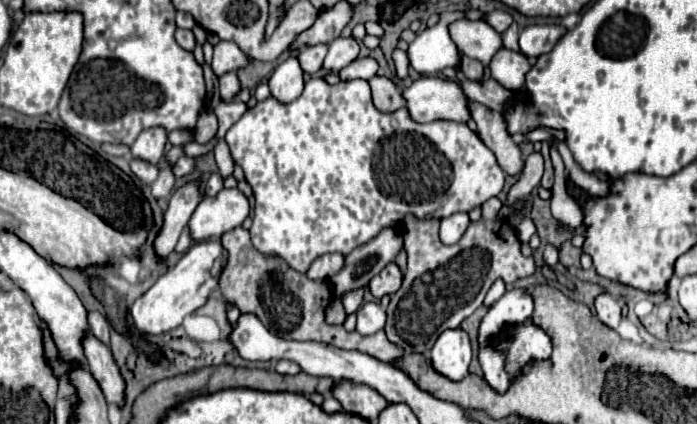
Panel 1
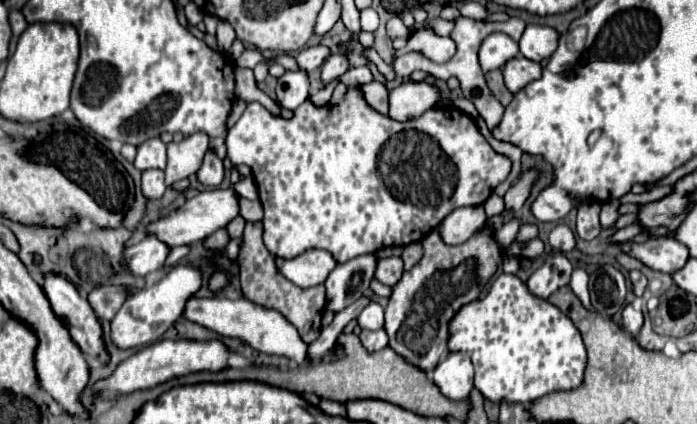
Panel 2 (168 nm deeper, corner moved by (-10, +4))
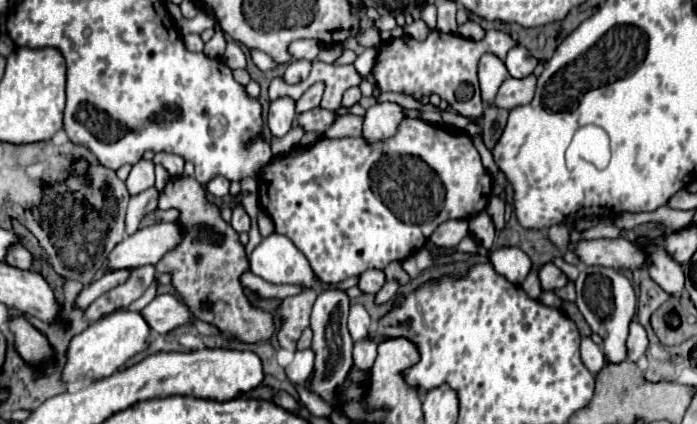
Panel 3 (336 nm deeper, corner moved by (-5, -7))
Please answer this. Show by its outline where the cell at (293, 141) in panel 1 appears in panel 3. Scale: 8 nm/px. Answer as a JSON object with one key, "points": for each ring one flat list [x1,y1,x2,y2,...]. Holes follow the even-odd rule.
{"points":[[405,118,393,138,379,140,375,144,367,144,367,140,363,140,363,136,357,136,357,138,347,136,347,138,339,138,339,140,331,140,327,136,321,136,315,144,295,146,289,154,283,154,279,158,271,158,267,164,263,164,263,168,259,168,257,180,259,180,259,192,257,194,259,194,261,210,265,214,269,214,269,218,273,220,275,234,287,236,307,256,311,268,315,270,319,280,325,282,325,284,343,282,345,278,363,274,369,268,381,268,383,270,393,260,409,258,413,252,419,252,427,244,433,230,439,224,443,224,445,220,449,220,449,218,469,220,469,218,477,216,479,212,483,212,487,208,487,202,491,198,491,188,493,188,493,178,485,170,485,166,481,164,481,156,479,156,477,148,473,146,473,140,467,134,449,130,445,126,433,126,433,124,427,124,425,120,419,120,419,118,417,120]]}

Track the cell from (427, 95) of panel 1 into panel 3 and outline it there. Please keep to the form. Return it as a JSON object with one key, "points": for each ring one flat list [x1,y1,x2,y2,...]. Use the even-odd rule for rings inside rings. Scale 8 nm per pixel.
{"points":[[395,102,375,104,365,112,363,136,369,142,391,138,395,136,403,118,405,118,405,110,401,104,395,104]]}

